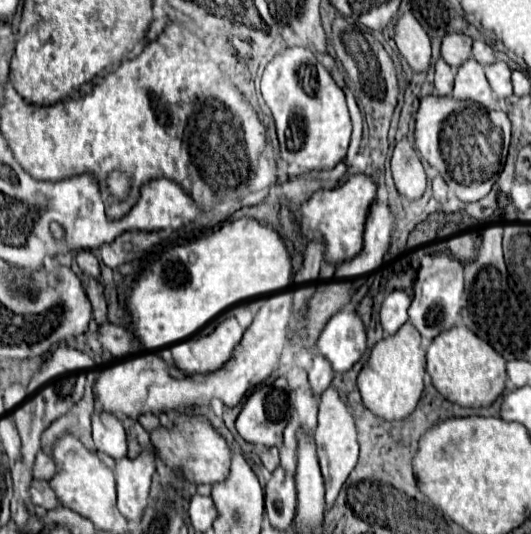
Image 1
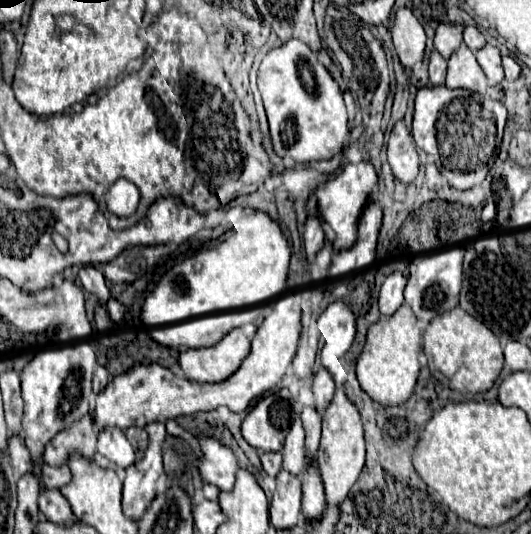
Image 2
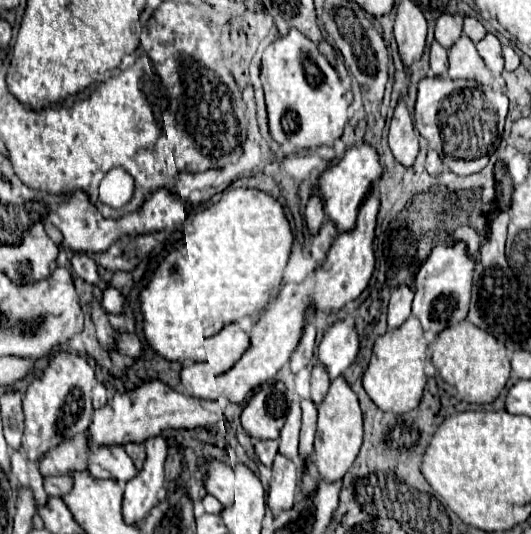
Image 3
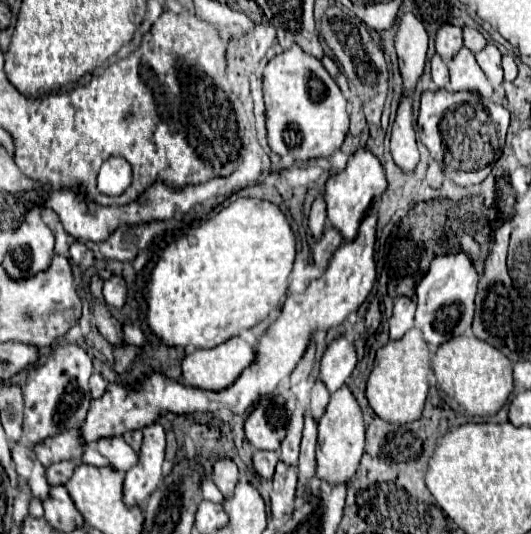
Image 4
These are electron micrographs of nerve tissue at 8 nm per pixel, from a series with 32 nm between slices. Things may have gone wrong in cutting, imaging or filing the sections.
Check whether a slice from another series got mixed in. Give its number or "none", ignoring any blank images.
none

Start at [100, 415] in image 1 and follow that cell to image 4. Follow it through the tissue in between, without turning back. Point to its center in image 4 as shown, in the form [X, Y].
[122, 456]

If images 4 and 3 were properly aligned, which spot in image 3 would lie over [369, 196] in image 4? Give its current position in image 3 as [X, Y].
[368, 184]

